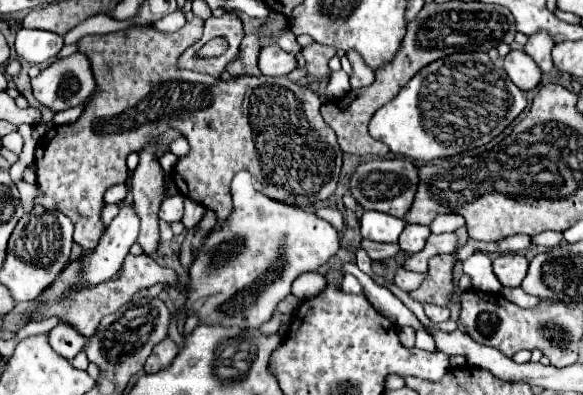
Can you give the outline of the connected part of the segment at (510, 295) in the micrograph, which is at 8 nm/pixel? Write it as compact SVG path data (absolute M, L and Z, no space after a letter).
M503 288L501 294L503 294L509 302L513 302L513 304L517 304L517 306L521 306L521 308L527 308L527 310L535 308L535 306L541 302L541 300L535 298L535 296L525 294L521 288Z

